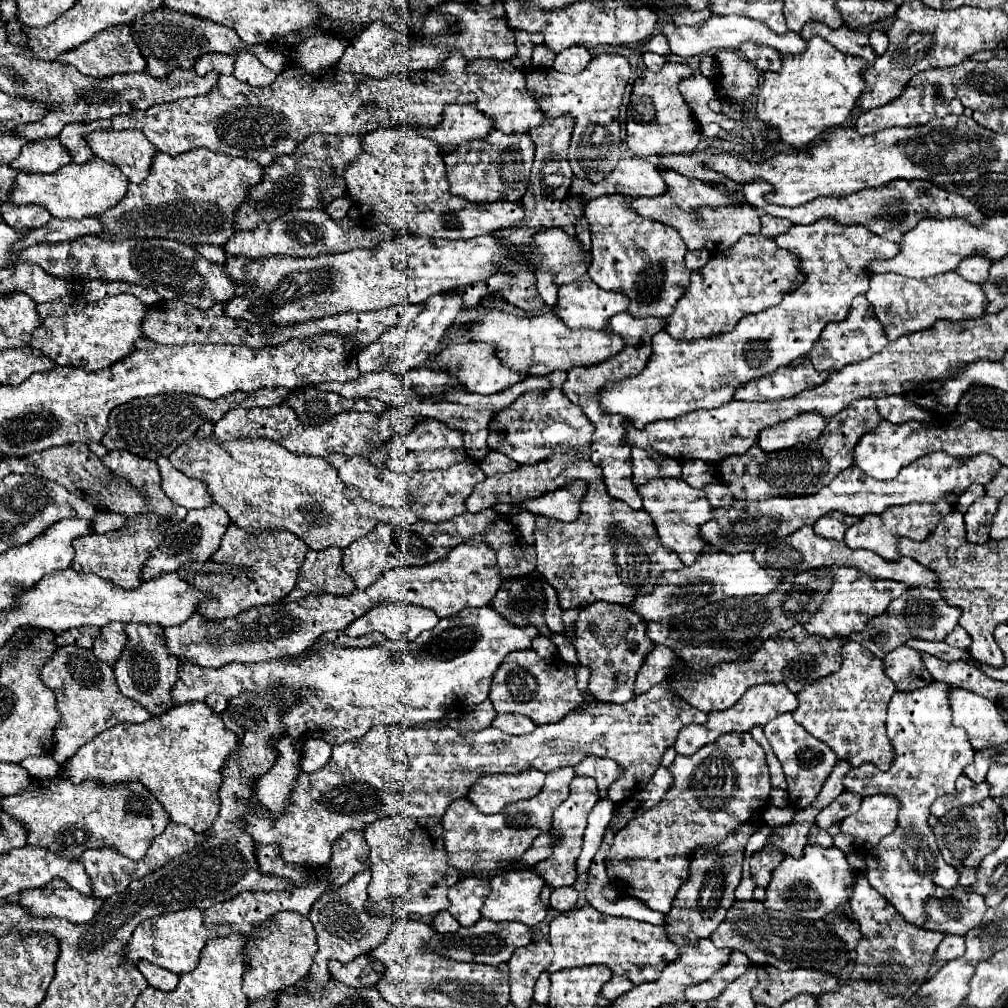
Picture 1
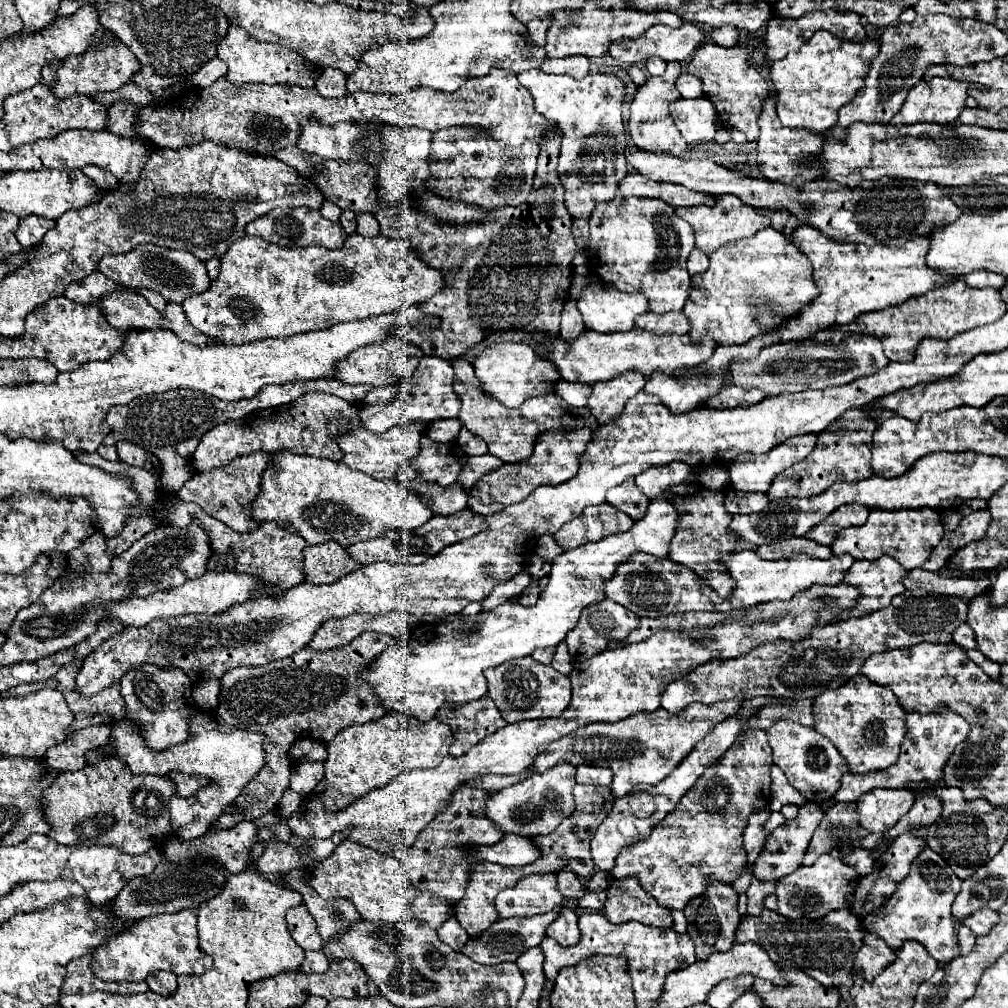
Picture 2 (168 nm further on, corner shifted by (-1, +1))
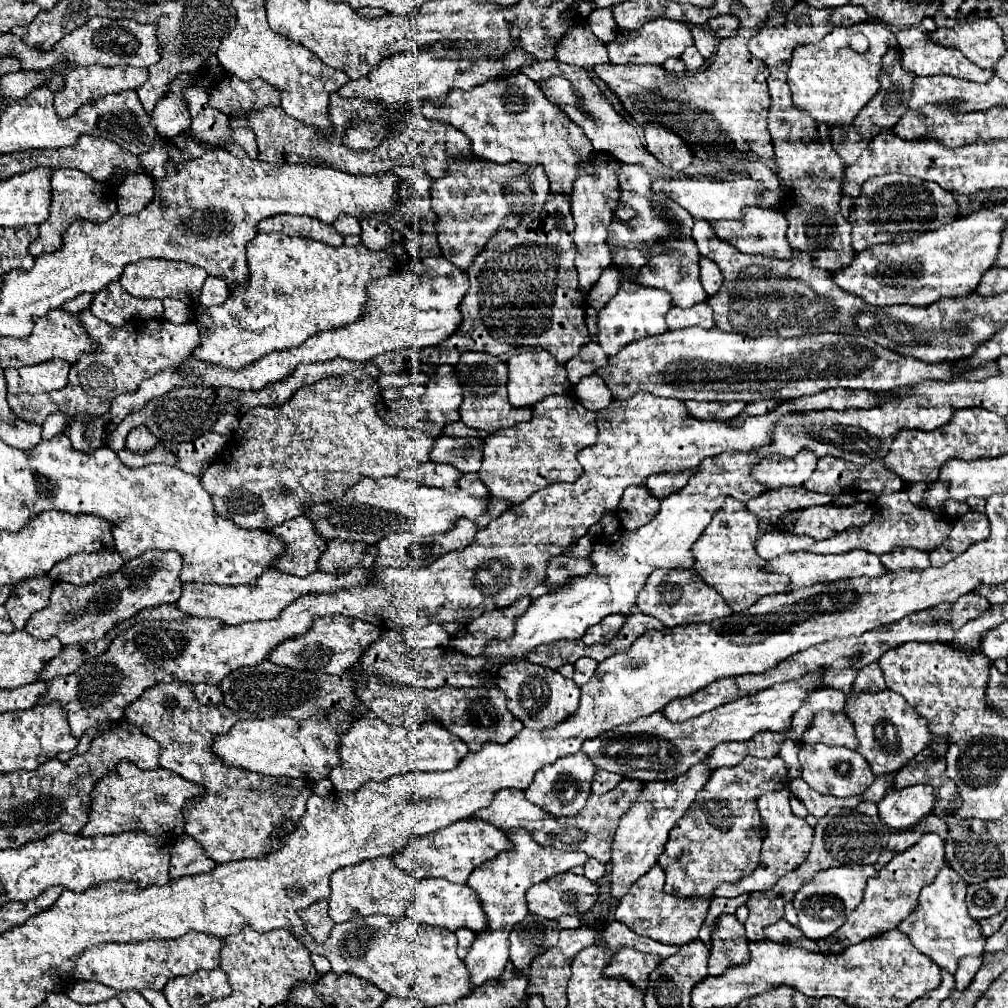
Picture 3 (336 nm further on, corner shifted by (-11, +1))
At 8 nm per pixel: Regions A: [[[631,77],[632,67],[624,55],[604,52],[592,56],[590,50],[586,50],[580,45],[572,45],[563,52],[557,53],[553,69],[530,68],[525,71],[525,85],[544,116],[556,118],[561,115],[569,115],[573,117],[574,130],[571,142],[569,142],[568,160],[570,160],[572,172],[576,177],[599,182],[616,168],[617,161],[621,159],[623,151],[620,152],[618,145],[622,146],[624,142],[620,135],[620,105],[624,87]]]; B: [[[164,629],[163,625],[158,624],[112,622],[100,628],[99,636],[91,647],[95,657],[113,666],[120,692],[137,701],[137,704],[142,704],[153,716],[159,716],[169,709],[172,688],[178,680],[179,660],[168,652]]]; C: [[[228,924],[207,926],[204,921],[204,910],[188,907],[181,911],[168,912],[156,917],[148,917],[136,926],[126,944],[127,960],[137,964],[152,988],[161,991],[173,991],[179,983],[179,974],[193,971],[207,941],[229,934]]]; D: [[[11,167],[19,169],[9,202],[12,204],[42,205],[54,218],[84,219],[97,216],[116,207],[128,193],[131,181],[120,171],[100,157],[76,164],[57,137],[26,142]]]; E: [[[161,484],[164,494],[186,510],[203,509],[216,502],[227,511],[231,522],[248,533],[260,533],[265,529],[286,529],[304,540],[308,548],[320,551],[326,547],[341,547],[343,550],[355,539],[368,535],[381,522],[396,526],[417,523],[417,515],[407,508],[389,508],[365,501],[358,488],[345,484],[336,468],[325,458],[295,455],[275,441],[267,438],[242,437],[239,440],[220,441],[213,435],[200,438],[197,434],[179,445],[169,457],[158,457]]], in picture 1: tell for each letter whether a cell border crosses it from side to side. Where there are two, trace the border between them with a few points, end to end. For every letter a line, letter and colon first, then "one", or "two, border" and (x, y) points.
A: two, border (592, 56), (585, 67), (574, 75), (553, 69)
B: two, border (124, 624), (123, 631), (126, 635), (126, 643), (113, 665)
C: two, border (136, 963), (140, 959), (147, 959), (178, 974)
D: two, border (72, 162), (68, 161), (53, 172), (21, 172)
E: two, border (169, 457), (168, 460), (176, 468), (198, 478), (206, 486), (213, 501)

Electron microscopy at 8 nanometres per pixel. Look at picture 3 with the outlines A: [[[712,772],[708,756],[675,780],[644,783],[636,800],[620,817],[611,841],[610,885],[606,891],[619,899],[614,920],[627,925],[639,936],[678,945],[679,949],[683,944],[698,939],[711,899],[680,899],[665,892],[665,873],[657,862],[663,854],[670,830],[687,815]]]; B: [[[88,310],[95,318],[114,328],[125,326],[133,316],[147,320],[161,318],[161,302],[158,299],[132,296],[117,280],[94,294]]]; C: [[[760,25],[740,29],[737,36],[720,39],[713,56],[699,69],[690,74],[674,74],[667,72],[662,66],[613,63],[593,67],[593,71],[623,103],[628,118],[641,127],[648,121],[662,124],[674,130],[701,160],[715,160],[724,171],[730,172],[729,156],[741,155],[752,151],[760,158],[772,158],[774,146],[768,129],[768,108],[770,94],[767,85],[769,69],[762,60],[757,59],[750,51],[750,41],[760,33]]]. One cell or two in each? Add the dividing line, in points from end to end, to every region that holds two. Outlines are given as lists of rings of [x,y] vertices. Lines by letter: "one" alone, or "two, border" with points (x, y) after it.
A: two, border (656, 864), (646, 871), (619, 899)
B: one
C: one

